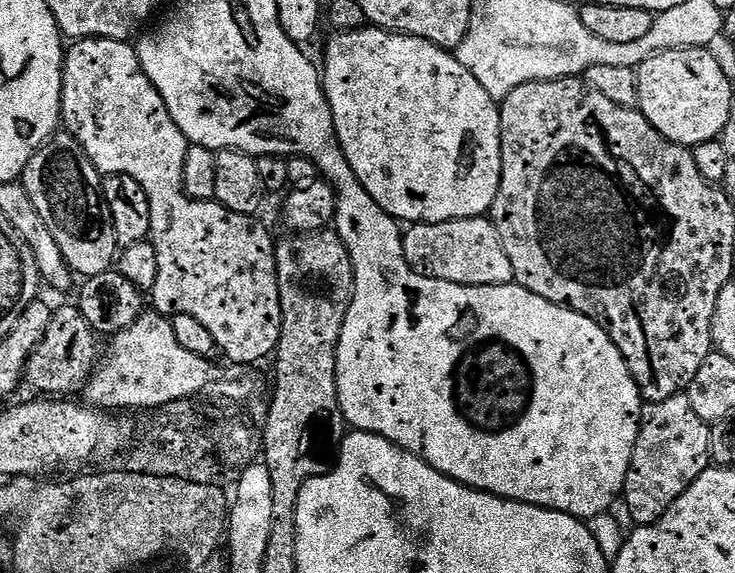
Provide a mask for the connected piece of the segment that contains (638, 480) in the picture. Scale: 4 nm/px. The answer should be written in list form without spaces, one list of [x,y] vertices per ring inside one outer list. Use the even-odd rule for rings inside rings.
[[[687,394],[671,396],[665,400],[648,402],[640,409],[640,433],[630,458],[630,470],[622,493],[622,504],[628,507],[633,525],[659,524],[670,510],[670,506],[686,489],[703,474],[711,461],[711,427],[692,409],[692,398]]]

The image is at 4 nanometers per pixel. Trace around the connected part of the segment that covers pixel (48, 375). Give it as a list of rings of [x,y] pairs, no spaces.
[[[57,307],[53,311],[50,326],[46,326],[42,342],[38,342],[24,368],[26,384],[36,391],[34,393],[43,394],[48,398],[68,398],[71,397],[71,392],[79,393],[88,383],[88,378],[98,363],[96,340],[97,333],[88,325],[79,307]]]

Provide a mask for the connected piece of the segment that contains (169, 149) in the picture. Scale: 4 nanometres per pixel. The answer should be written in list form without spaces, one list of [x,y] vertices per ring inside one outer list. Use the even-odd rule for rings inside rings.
[[[95,38],[75,41],[67,49],[64,58],[60,111],[67,131],[71,132],[72,137],[80,143],[81,150],[88,155],[92,165],[104,176],[122,174],[134,178],[134,182],[138,182],[138,186],[142,186],[142,190],[150,202],[150,226],[152,227],[150,239],[154,250],[158,254],[158,278],[154,282],[150,293],[151,307],[161,316],[167,318],[178,314],[187,314],[190,318],[196,318],[198,322],[202,322],[202,326],[206,326],[206,330],[210,330],[217,349],[221,353],[224,351],[225,357],[223,356],[223,359],[225,361],[233,364],[256,366],[259,365],[259,360],[264,360],[267,356],[269,359],[275,353],[282,334],[282,306],[280,305],[280,291],[276,281],[276,244],[274,239],[272,240],[271,234],[268,233],[267,226],[259,224],[259,219],[256,216],[247,216],[246,214],[226,210],[226,206],[217,204],[215,199],[194,200],[184,191],[184,163],[190,145],[187,138],[182,134],[182,130],[178,130],[174,118],[170,118],[170,110],[166,106],[162,94],[158,94],[158,90],[152,85],[150,78],[146,78],[146,74],[141,72],[140,62],[136,59],[133,45],[122,40],[97,40]]]

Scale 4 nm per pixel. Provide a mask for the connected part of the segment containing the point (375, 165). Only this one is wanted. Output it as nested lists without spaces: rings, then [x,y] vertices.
[[[363,26],[350,32],[333,31],[326,42],[324,64],[321,67],[321,83],[334,118],[335,136],[339,148],[350,165],[350,170],[362,183],[364,192],[368,192],[380,209],[386,210],[391,217],[404,224],[445,224],[451,220],[465,220],[475,216],[487,217],[492,210],[492,203],[498,194],[500,175],[502,174],[502,138],[500,137],[501,105],[493,100],[486,90],[482,90],[478,78],[466,70],[449,50],[434,46],[422,38],[388,32],[375,26]]]

